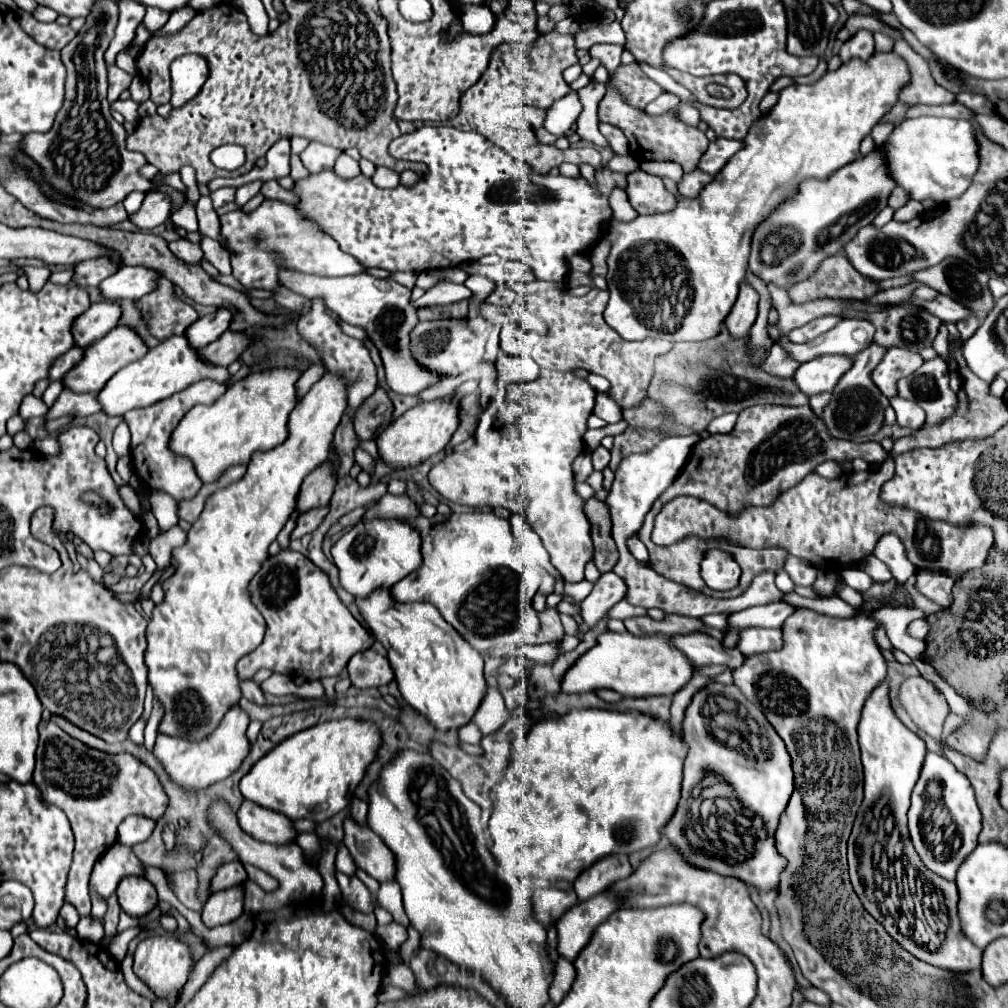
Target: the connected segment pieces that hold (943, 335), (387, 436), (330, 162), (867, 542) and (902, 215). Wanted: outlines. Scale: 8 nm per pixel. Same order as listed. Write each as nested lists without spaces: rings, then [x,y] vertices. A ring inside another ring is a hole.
[[[941,324],[941,328],[939,328],[939,334],[935,336],[935,340],[933,340],[933,348],[935,348],[935,352],[939,354],[939,356],[943,356],[945,360],[947,360],[947,348],[949,348],[949,334],[947,334],[947,326],[945,324]]]
[[[431,400],[431,402],[421,402],[415,408],[407,410],[403,416],[399,416],[395,422],[391,422],[377,438],[377,448],[379,456],[385,464],[397,468],[397,470],[407,470],[423,464],[427,458],[435,456],[437,452],[445,450],[449,444],[457,424],[459,424],[459,406],[447,400]]]
[[[311,142],[303,152],[301,152],[301,160],[303,164],[311,170],[311,172],[323,172],[323,170],[333,170],[335,160],[343,154],[341,148],[333,148],[327,144],[319,144],[319,142]]]
[[[891,456],[873,474],[871,472],[849,472],[849,474],[843,474],[835,480],[825,480],[817,472],[811,472],[809,476],[805,476],[805,480],[801,480],[793,488],[781,492],[781,496],[777,496],[777,500],[771,506],[745,506],[737,514],[727,514],[719,508],[713,508],[705,500],[699,500],[699,498],[693,498],[693,496],[679,496],[679,498],[673,498],[671,502],[667,502],[663,506],[663,510],[657,514],[655,530],[653,530],[653,542],[659,544],[659,546],[671,546],[671,544],[681,542],[689,536],[695,536],[695,538],[701,538],[701,540],[727,538],[727,540],[731,540],[739,546],[749,546],[749,548],[769,548],[769,546],[783,548],[785,546],[789,554],[807,560],[817,570],[841,572],[843,568],[847,568],[847,566],[859,562],[861,558],[869,556],[873,552],[877,540],[883,534],[893,532],[901,538],[905,550],[907,550],[907,558],[915,566],[925,566],[925,568],[931,566],[939,572],[945,572],[945,574],[953,576],[955,582],[959,582],[967,570],[981,566],[987,560],[989,548],[993,546],[991,528],[989,526],[957,528],[957,526],[951,526],[947,522],[923,520],[917,512],[907,510],[907,508],[897,508],[897,506],[883,504],[881,498],[877,496],[877,490],[885,480],[889,480],[891,476],[894,476],[894,473],[895,465]]]
[[[909,200],[905,206],[901,206],[899,210],[895,210],[893,220],[897,220],[897,222],[909,222],[915,216],[919,216],[921,212],[923,212],[923,204],[915,202],[915,200]]]

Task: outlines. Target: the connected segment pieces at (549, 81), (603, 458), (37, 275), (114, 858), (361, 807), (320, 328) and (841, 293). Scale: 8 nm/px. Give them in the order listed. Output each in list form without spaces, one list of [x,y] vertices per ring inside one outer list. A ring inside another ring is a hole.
[[[555,30],[549,34],[541,34],[533,44],[527,46],[521,54],[519,44],[501,44],[495,48],[489,68],[483,72],[479,82],[471,86],[463,94],[461,112],[455,120],[455,126],[461,130],[474,130],[483,136],[487,136],[497,148],[505,150],[507,158],[519,160],[533,168],[535,172],[549,172],[551,168],[557,168],[561,162],[589,162],[593,168],[601,168],[601,156],[597,150],[581,150],[581,148],[569,148],[559,150],[551,146],[543,146],[536,136],[537,130],[531,128],[515,128],[515,110],[521,106],[537,106],[537,108],[551,108],[555,100],[569,94],[569,86],[563,80],[563,70],[567,66],[575,64],[575,42],[571,34],[557,34]],[[483,90],[485,90],[485,108],[483,108]],[[491,134],[491,136],[489,136]]]
[[[599,446],[593,450],[593,464],[595,464],[595,470],[603,470],[611,460],[611,452],[605,448],[605,446]]]
[[[19,266],[17,270],[27,276],[27,280],[29,280],[29,290],[31,290],[31,292],[39,292],[39,290],[43,288],[43,284],[47,282],[49,274],[51,274],[51,270],[45,268],[45,266],[41,266],[41,268],[35,268],[35,266]]]
[[[117,842],[113,844],[113,848],[109,848],[109,852],[105,852],[105,856],[101,856],[101,860],[97,860],[91,874],[91,884],[103,898],[109,898],[117,890],[119,880],[123,880],[125,876],[145,874],[147,864],[141,862],[129,846]]]
[[[353,796],[351,798],[351,814],[357,822],[365,822],[365,816],[367,816],[367,802],[361,800],[359,796]]]
[[[313,300],[311,302],[311,310],[299,318],[297,322],[297,332],[301,334],[301,338],[305,338],[321,356],[321,360],[325,362],[329,372],[341,372],[341,376],[345,376],[345,380],[353,380],[353,384],[349,384],[349,406],[353,408],[353,412],[361,406],[361,402],[373,394],[375,386],[377,386],[377,370],[375,364],[369,356],[369,350],[363,346],[361,340],[355,340],[347,334],[343,334],[343,330],[339,328],[337,320],[327,314],[325,308],[325,300]]]
[[[843,252],[829,256],[821,262],[821,268],[805,282],[791,286],[789,298],[793,304],[805,304],[817,298],[869,298],[879,288],[865,276],[861,276],[845,258]]]

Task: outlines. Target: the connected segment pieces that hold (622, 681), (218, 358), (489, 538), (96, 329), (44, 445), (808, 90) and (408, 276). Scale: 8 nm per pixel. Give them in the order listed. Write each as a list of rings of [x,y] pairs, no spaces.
[[[603,632],[597,644],[577,658],[577,662],[565,672],[561,680],[561,692],[581,694],[597,690],[615,690],[627,698],[657,696],[657,694],[675,694],[693,674],[691,662],[685,654],[669,646],[669,636],[633,636],[629,632]]]
[[[227,330],[221,338],[217,338],[211,344],[207,344],[207,348],[201,348],[199,358],[205,364],[209,364],[209,366],[223,366],[223,368],[227,368],[229,364],[239,360],[239,354],[245,350],[247,344],[249,344],[249,340],[247,340],[245,334]]]
[[[443,498],[451,509],[451,516],[435,514],[433,518],[413,518],[413,526],[421,532],[423,538],[423,564],[419,570],[411,572],[393,586],[393,598],[399,602],[431,602],[439,608],[443,618],[481,654],[505,646],[519,644],[525,636],[539,632],[539,618],[533,610],[533,596],[543,580],[541,566],[531,558],[521,554],[519,544],[511,532],[509,520],[503,520],[493,514],[495,508],[489,506],[473,508],[449,502]]]
[[[97,302],[91,304],[89,310],[85,310],[77,320],[73,322],[73,340],[75,346],[87,348],[89,344],[101,340],[105,334],[109,334],[119,320],[121,308],[113,302]]]
[[[47,436],[45,440],[35,440],[35,448],[39,448],[43,454],[49,454],[49,456],[57,456],[57,452],[61,450],[61,446],[57,444],[57,438],[53,436]]]
[[[875,52],[867,62],[863,60],[851,60],[849,64],[841,64],[835,72],[827,72],[823,74],[815,84],[809,84],[809,86],[801,86],[801,84],[793,84],[793,86],[787,86],[785,90],[779,92],[779,100],[777,104],[767,112],[763,114],[757,124],[753,124],[753,128],[749,130],[749,136],[745,136],[743,140],[743,148],[723,166],[723,170],[699,192],[697,198],[681,198],[677,202],[677,206],[671,210],[671,212],[665,212],[665,214],[651,214],[651,216],[637,216],[635,220],[631,222],[617,222],[617,220],[609,220],[609,224],[605,226],[605,238],[611,240],[611,252],[609,252],[609,258],[607,258],[607,264],[609,264],[609,272],[607,272],[607,284],[609,284],[609,304],[605,308],[605,322],[617,330],[625,340],[643,340],[643,338],[663,338],[663,340],[669,340],[669,342],[699,342],[699,340],[707,340],[707,338],[713,338],[725,316],[729,314],[731,306],[735,304],[737,300],[737,292],[739,292],[739,284],[741,280],[745,280],[745,274],[747,274],[747,260],[749,260],[749,252],[751,252],[751,240],[753,240],[753,232],[755,228],[767,220],[769,214],[773,214],[781,202],[789,200],[799,184],[807,178],[815,178],[815,180],[825,180],[827,176],[831,176],[835,170],[839,170],[841,166],[857,160],[861,156],[859,152],[859,142],[871,132],[871,128],[887,114],[887,110],[891,110],[891,106],[897,102],[897,94],[899,90],[909,82],[909,68],[907,64],[893,52],[889,54],[879,54]]]
[[[393,272],[391,278],[393,278],[395,282],[399,282],[399,284],[403,284],[403,286],[407,286],[407,288],[413,288],[417,274],[415,274],[415,272]]]

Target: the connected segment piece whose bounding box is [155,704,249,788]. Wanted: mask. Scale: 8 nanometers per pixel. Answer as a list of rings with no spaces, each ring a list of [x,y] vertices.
[[[237,704],[229,708],[229,712],[223,716],[221,724],[205,738],[199,742],[189,742],[181,740],[179,736],[157,736],[155,742],[155,756],[163,762],[167,772],[171,774],[173,780],[181,782],[187,788],[205,788],[213,782],[219,782],[233,774],[241,760],[249,752],[249,740],[245,736],[249,726],[249,714]]]

